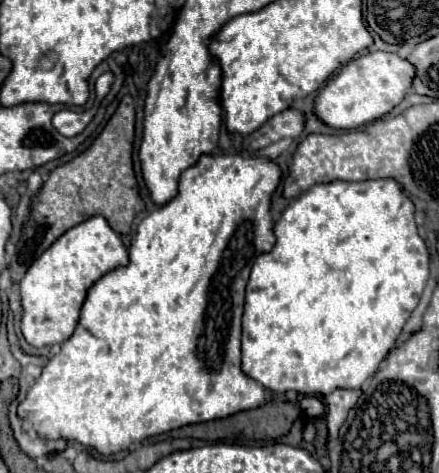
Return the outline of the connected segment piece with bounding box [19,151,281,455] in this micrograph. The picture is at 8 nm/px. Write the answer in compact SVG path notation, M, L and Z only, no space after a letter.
M225 151L203 153L195 165L183 171L183 175L179 177L177 195L165 205L151 211L139 223L137 235L133 237L131 247L129 247L129 265L109 271L89 289L87 299L83 303L81 319L73 337L67 339L61 345L61 353L49 359L49 363L43 367L41 377L31 387L27 399L19 405L19 417L29 419L35 431L47 439L77 441L77 443L95 447L103 455L111 455L121 449L127 449L135 441L143 441L147 437L153 437L153 435L159 435L159 433L165 433L165 431L171 431L189 423L221 419L237 411L253 409L265 403L263 385L247 377L241 371L241 315L243 315L243 303L245 303L245 285L247 285L251 267L261 253L269 253L275 245L271 197L277 191L279 181L281 181L281 167L273 159L259 157L259 155L245 155L245 153L225 153Z

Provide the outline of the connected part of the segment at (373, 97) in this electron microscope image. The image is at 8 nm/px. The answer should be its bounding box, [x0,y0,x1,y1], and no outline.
[315,51,415,129]

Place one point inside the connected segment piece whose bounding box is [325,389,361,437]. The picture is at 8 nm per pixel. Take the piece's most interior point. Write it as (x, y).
(339, 402)

